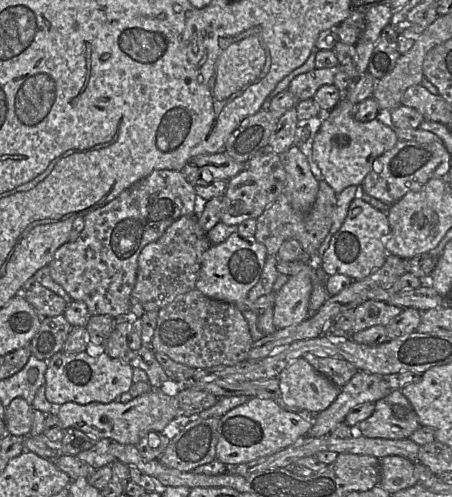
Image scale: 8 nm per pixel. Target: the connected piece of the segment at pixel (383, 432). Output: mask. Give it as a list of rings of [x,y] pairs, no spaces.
[[[393,389],[386,397],[374,403],[373,414],[356,426],[356,434],[368,438],[407,439],[421,427],[418,415],[403,395]]]

